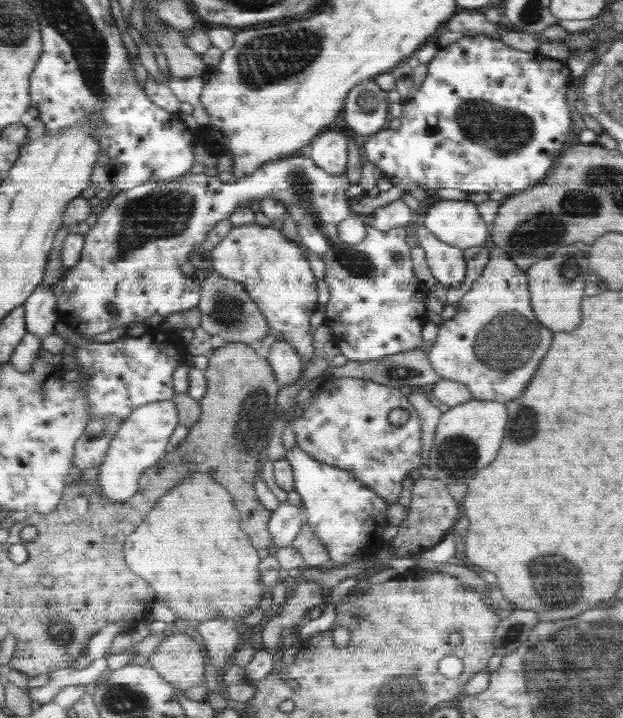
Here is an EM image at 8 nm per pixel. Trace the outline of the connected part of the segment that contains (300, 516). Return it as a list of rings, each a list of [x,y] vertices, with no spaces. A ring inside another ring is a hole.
[[[288,501],[279,503],[272,511],[271,520],[267,524],[273,538],[273,546],[282,548],[290,546],[298,536],[302,525],[306,522],[306,514]]]

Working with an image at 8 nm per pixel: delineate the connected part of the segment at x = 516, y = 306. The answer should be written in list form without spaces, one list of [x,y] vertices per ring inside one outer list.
[[[493,246],[489,252],[488,262],[486,262],[484,270],[474,281],[470,291],[458,302],[454,317],[439,325],[437,338],[434,342],[430,343],[427,355],[434,372],[437,372],[442,379],[455,380],[465,384],[472,392],[474,398],[478,400],[490,400],[507,404],[508,401],[518,399],[526,390],[528,383],[531,382],[535,372],[538,370],[538,365],[542,362],[544,355],[550,350],[552,342],[554,342],[553,330],[545,327],[540,322],[540,319],[535,315],[535,311],[531,307],[530,282],[527,280],[526,271],[520,269],[515,261],[508,256],[508,253],[504,252],[504,249]]]

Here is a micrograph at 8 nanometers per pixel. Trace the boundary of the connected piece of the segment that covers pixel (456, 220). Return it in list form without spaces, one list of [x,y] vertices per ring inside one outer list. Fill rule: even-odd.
[[[440,200],[427,208],[425,213],[423,227],[446,244],[463,250],[484,246],[488,226],[480,218],[475,203]]]

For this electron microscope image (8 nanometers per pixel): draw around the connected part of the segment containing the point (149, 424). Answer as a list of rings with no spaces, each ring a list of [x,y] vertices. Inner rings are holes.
[[[171,400],[152,402],[137,408],[122,422],[116,439],[112,441],[107,459],[99,467],[97,482],[101,484],[105,496],[115,502],[124,502],[138,490],[140,474],[154,466],[165,455],[166,444],[178,426],[176,405]]]

